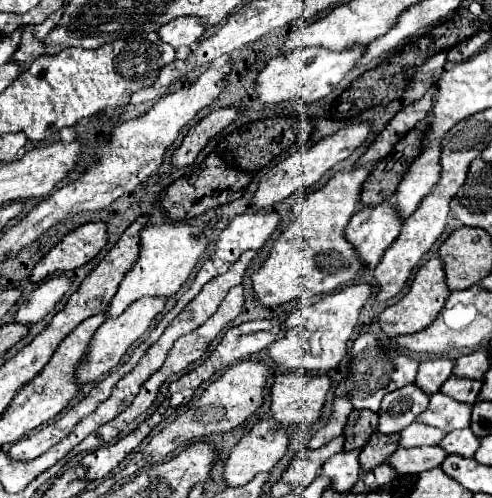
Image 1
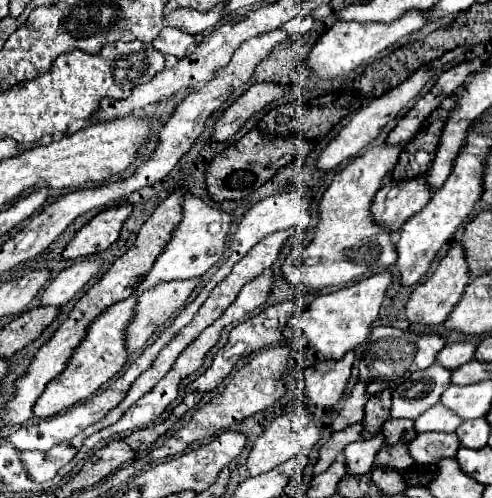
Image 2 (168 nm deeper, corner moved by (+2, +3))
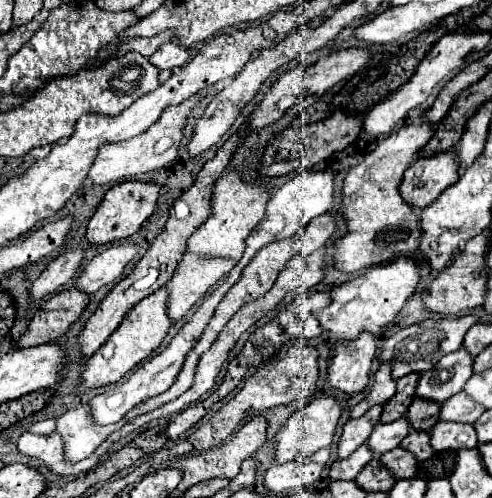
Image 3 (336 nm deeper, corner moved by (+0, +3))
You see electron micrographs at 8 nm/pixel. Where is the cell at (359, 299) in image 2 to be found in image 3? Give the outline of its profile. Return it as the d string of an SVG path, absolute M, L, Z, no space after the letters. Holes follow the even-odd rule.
M398 258L386 266L370 268L370 272L366 272L364 276L336 286L330 292L332 302L324 310L312 312L312 316L320 322L324 332L334 334L342 342L356 340L362 332L378 336L382 332L382 326L388 324L400 312L404 302L414 294L418 280L420 276L416 262L410 258Z

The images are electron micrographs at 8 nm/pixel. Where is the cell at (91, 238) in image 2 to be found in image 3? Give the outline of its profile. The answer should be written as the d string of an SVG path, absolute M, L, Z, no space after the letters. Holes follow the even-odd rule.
M130 180L130 182L122 182L122 184L114 186L112 190L106 192L102 204L98 206L92 220L88 222L86 240L90 244L108 244L108 242L116 242L116 240L132 236L134 232L138 232L142 222L154 212L156 200L158 200L158 186L156 184Z

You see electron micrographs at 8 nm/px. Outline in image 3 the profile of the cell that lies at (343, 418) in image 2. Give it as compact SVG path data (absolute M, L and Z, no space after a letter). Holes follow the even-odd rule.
M382 364L382 368L374 374L374 384L372 384L372 392L352 408L350 418L358 418L362 416L366 410L370 410L374 404L384 404L388 398L392 398L396 392L396 382L390 378L390 366Z

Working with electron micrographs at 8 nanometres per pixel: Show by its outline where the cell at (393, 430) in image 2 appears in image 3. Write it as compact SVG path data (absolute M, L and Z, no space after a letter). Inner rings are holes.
M414 400L406 412L406 418L410 420L412 430L416 432L430 432L430 428L438 422L438 410L440 404L430 400Z

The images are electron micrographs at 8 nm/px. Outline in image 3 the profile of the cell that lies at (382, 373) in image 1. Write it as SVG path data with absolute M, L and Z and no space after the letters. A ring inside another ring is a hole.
M460 316L460 318L428 318L420 324L414 324L414 326L408 326L396 334L392 334L380 354L378 354L378 362L384 364L386 360L392 362L392 376L394 380L410 374L410 372L424 372L424 370L430 370L444 354L450 354L450 352L456 352L460 346L462 346L462 340L464 340L464 334L468 332L468 328L476 324L476 318L474 316Z

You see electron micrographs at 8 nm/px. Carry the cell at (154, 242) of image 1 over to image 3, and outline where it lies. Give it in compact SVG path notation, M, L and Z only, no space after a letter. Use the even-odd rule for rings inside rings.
M236 170L222 172L222 176L214 184L214 192L210 194L210 206L212 206L210 216L202 224L202 228L198 228L190 236L186 252L198 254L202 258L214 256L214 258L240 260L240 256L244 252L244 240L254 230L258 220L264 216L268 200L270 200L270 194L264 188L246 182L240 172L236 172Z

